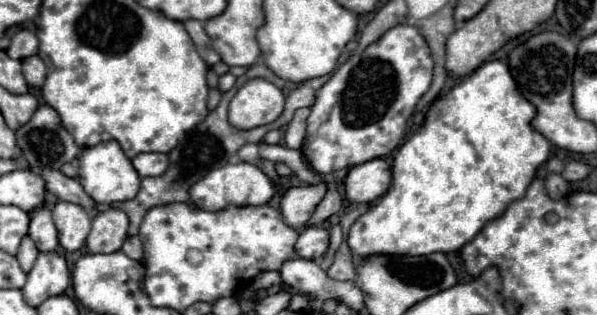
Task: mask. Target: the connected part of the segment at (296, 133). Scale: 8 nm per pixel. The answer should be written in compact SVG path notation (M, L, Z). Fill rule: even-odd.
M297 109L291 123L285 129L285 145L289 149L301 149L305 139L305 121L309 117L309 109Z

